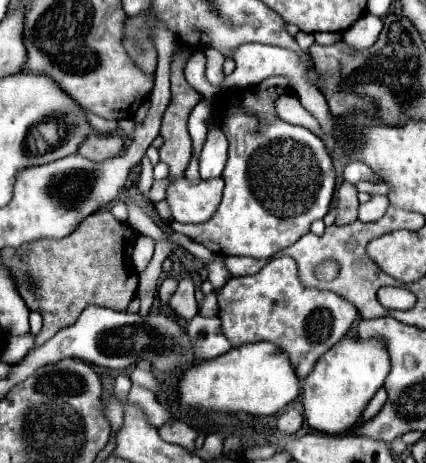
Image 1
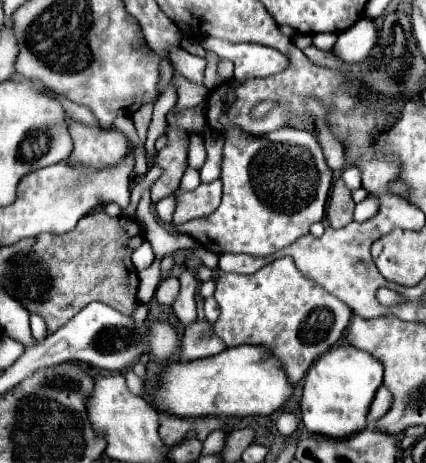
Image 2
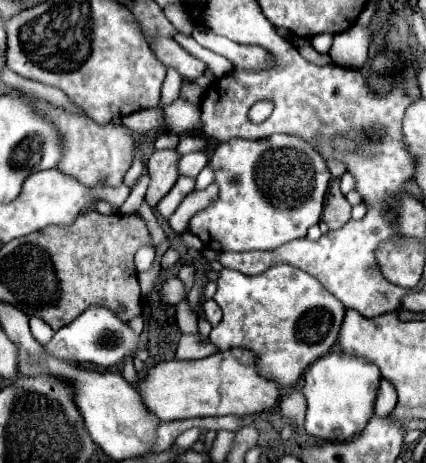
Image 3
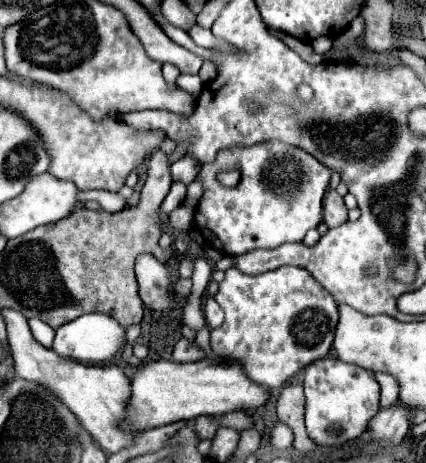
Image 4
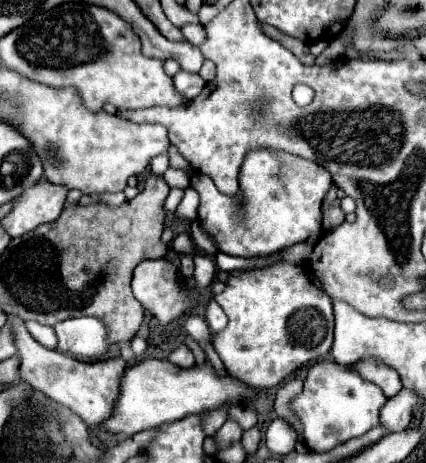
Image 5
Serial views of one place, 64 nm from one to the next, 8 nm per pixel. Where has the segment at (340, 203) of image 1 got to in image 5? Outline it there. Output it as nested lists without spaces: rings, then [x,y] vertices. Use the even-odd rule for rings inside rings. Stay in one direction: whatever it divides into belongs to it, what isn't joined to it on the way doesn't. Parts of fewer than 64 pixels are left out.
[[[336,198],[334,204],[332,204],[330,208],[324,210],[324,222],[322,222],[322,226],[324,226],[324,230],[332,230],[332,228],[340,226],[340,224],[344,222],[344,218],[346,218],[346,214],[342,212],[342,208],[340,208],[340,200]]]

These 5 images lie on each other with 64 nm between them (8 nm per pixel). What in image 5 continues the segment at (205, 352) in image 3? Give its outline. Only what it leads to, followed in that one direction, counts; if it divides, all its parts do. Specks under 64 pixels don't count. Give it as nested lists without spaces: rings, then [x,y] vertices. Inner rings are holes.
[[[180,344],[168,358],[172,364],[178,364],[182,368],[188,368],[188,366],[194,366],[194,354],[192,350],[186,346],[186,344]]]

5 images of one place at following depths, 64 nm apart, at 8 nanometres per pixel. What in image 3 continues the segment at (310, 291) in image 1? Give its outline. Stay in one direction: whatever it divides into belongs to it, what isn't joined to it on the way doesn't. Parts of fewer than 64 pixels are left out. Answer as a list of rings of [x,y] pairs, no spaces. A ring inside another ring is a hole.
[[[280,262],[256,276],[246,276],[226,268],[226,270],[220,270],[216,284],[218,284],[218,290],[214,294],[214,300],[222,308],[224,316],[222,316],[222,322],[214,326],[210,332],[212,344],[218,346],[218,350],[230,350],[230,348],[254,350],[258,356],[256,364],[260,374],[274,378],[282,386],[294,386],[298,378],[302,376],[302,372],[314,360],[328,354],[334,342],[338,340],[346,306],[340,300],[336,300],[332,294],[328,294],[326,288],[316,278],[302,272],[300,268],[294,268],[292,264]]]

